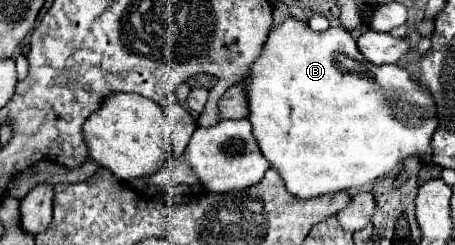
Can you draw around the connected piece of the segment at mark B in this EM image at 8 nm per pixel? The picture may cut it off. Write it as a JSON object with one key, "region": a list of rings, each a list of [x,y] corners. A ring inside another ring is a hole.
{"region":[[[286,17],[284,23],[272,25],[262,55],[250,65],[244,89],[252,135],[264,159],[278,171],[286,189],[298,199],[368,185],[410,155],[418,155],[424,161],[430,159],[430,139],[438,125],[434,101],[410,79],[406,69],[368,63],[352,35],[342,27],[330,27],[318,33],[296,17]]]}

